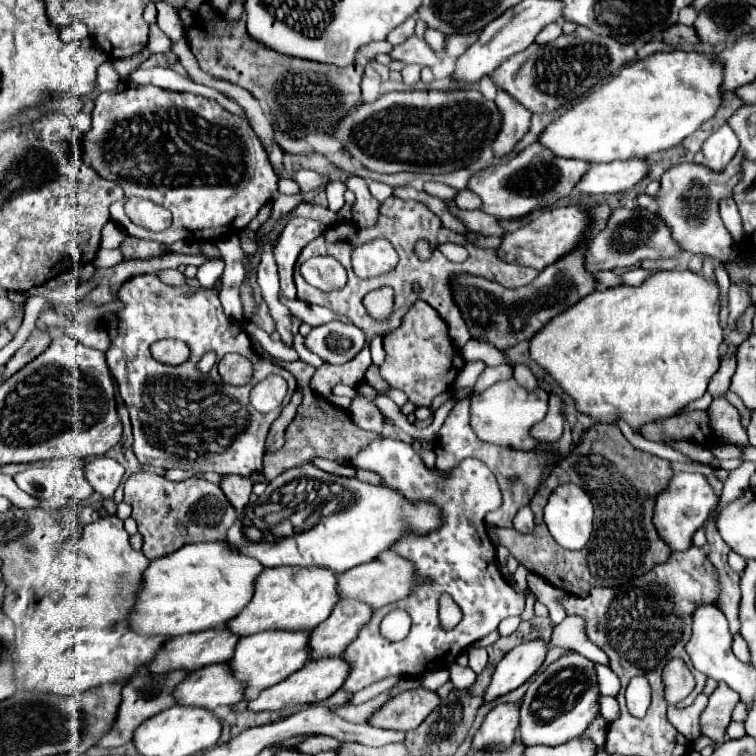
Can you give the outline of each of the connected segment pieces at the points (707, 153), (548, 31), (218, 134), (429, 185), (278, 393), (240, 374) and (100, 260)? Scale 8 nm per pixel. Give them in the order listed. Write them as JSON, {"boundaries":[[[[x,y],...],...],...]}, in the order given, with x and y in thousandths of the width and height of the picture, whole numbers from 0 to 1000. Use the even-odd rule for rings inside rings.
{"boundaries":[[[[958,164],[952,172],[947,172],[929,193],[931,209],[934,209],[934,220],[944,228],[955,228],[963,214],[974,206],[976,201],[976,183],[974,177],[963,169],[963,164]]],[[[728,32],[728,34],[722,34],[722,37],[709,48],[709,56],[712,56],[712,58],[722,58],[722,56],[735,53],[741,45],[743,45],[741,32]]],[[[164,108],[164,119],[130,124],[122,148],[122,169],[103,180],[98,190],[98,206],[103,212],[114,212],[114,217],[119,217],[119,222],[124,222],[138,238],[161,246],[167,262],[193,262],[230,283],[228,299],[222,304],[198,307],[172,294],[164,280],[164,267],[151,267],[146,272],[148,291],[161,296],[172,312],[190,317],[267,320],[307,304],[325,302],[347,270],[357,267],[357,262],[362,262],[368,254],[368,233],[357,220],[354,201],[347,196],[341,180],[325,159],[299,148],[291,138],[275,130],[249,122],[225,122],[206,114],[180,114],[175,108]]],[[[563,241],[563,243],[561,243],[561,251],[563,251],[566,257],[571,257],[571,259],[582,262],[582,265],[601,265],[601,259],[606,257],[606,251],[587,243],[579,243],[579,241]]],[[[354,497],[333,513],[331,532],[347,548],[360,545],[373,534],[373,529],[378,524],[378,513],[381,511],[373,497]]],[[[299,468],[288,481],[288,492],[296,505],[317,511],[317,508],[325,508],[325,503],[331,503],[333,481],[328,474],[317,468]]],[[[132,331],[130,339],[122,344],[122,349],[127,354],[146,354],[146,352],[153,352],[161,347],[161,341],[156,341],[156,339],[161,339],[159,331]]]]}

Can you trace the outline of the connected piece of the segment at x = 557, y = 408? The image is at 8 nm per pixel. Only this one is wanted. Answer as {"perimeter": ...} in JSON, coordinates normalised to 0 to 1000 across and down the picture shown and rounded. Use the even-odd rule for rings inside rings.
{"perimeter":[[[728,521],[722,553],[712,558],[701,571],[709,582],[714,582],[714,587],[730,587],[743,577],[743,563],[746,563],[746,532],[741,524]]]}

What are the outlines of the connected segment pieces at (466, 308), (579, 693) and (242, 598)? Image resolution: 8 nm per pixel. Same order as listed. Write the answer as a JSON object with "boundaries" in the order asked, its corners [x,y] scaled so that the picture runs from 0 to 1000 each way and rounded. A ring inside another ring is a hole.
{"boundaries":[[[[772,323],[765,331],[749,336],[743,344],[733,347],[728,354],[720,354],[704,376],[683,384],[622,362],[606,362],[595,368],[601,399],[606,402],[624,447],[640,450],[659,463],[672,463],[685,452],[701,450],[701,444],[717,437],[733,418],[786,386],[786,378],[786,365],[772,354]]],[[[751,862],[704,897],[704,905],[690,923],[685,971],[698,987],[746,984],[767,974],[780,960],[780,955],[788,952],[794,944],[791,926],[794,913],[786,876],[765,862]]],[[[299,714],[246,720],[246,725],[198,743],[190,775],[183,783],[183,799],[169,820],[172,831],[183,839],[241,841],[294,828],[331,796],[336,767],[347,754],[341,741],[304,725]]]]}

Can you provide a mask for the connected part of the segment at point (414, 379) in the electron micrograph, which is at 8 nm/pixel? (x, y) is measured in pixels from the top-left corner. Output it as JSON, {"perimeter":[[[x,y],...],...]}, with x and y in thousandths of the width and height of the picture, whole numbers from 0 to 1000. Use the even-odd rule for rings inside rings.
{"perimeter":[[[553,397],[540,410],[532,434],[508,444],[508,463],[511,476],[503,484],[503,497],[513,505],[516,513],[532,516],[540,524],[540,532],[545,532],[550,540],[569,537],[579,521],[585,521],[598,511],[598,505],[614,487],[614,476],[593,444],[590,429],[579,418],[579,413],[574,413],[574,407],[569,407],[569,402],[563,402],[561,397]],[[598,471],[601,471],[601,497],[595,497]]]}

